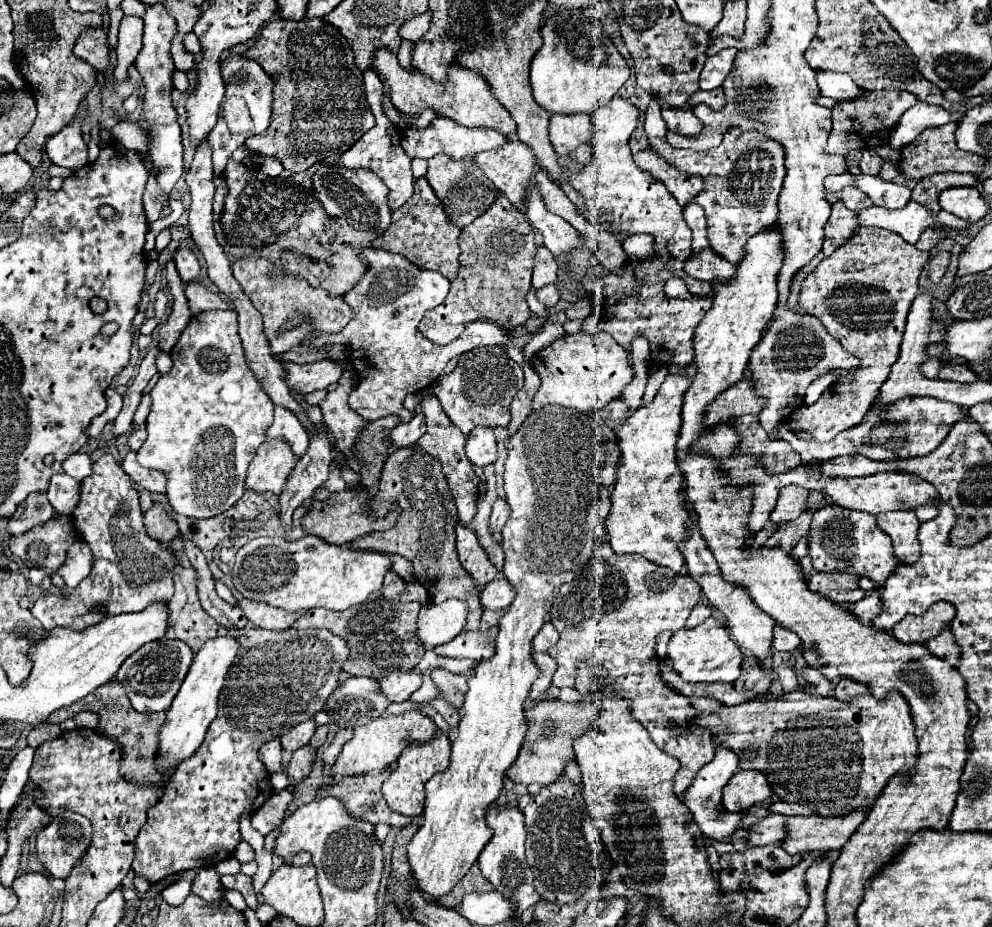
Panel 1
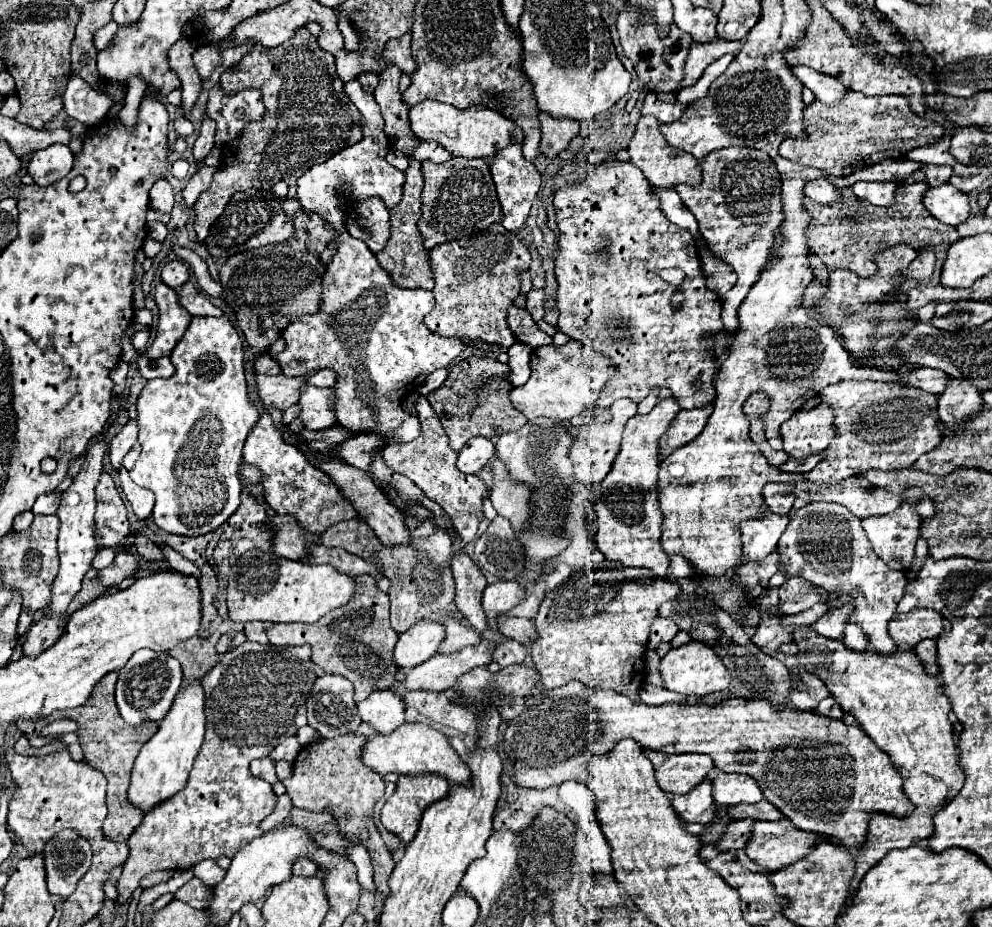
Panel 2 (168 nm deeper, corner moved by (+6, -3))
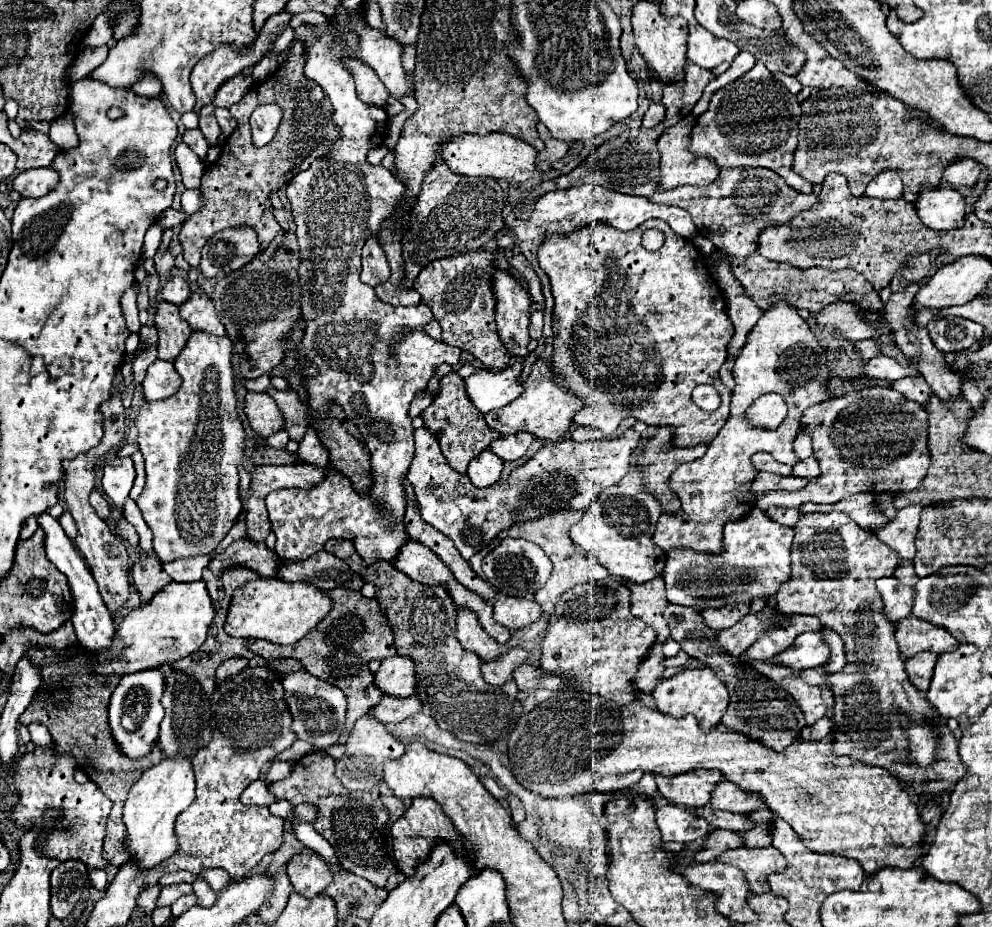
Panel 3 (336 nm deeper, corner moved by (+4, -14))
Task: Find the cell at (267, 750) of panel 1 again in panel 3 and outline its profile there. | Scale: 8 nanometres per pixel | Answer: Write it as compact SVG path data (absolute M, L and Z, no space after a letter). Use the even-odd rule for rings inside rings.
M311 752L293 764L293 772L275 784L255 780L241 794L243 804L253 806L271 806L275 800L287 800L293 806L301 802L313 802L319 806L319 818L315 820L315 830L333 846L339 864L357 876L367 878L377 888L385 888L387 878L397 872L391 852L389 852L389 812L379 798L379 788L355 792L347 790L335 778L335 760L325 752ZM271 790L271 792L269 792ZM273 794L273 796L271 796Z

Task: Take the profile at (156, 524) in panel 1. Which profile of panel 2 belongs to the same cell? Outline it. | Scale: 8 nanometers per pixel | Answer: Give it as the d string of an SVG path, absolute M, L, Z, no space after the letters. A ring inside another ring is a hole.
M135 533L135 547L137 547L137 553L149 561L161 561L163 559L161 547L155 545L153 541L149 541L149 537L145 533Z

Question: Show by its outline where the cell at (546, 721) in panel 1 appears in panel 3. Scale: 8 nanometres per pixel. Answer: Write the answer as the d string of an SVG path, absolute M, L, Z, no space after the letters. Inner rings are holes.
M557 692L553 698L537 704L525 724L517 724L509 736L509 758L517 780L545 798L567 798L585 792L617 792L639 782L643 774L677 776L691 770L719 770L727 780L739 784L747 792L757 792L773 814L791 824L795 834L805 840L807 848L819 854L837 854L855 858L865 874L875 874L885 866L913 868L923 856L923 836L927 826L921 822L917 804L903 790L899 780L883 768L871 768L859 764L847 756L835 756L829 740L807 742L795 740L783 752L773 752L761 742L747 740L737 732L729 732L721 726L711 732L703 732L697 726L695 716L683 720L661 714L659 710L645 708L641 700L633 700L625 706L605 700L591 692ZM525 760L535 762L525 766ZM543 762L543 764L541 764ZM537 766L537 768L533 768ZM559 766L559 770L557 770Z

